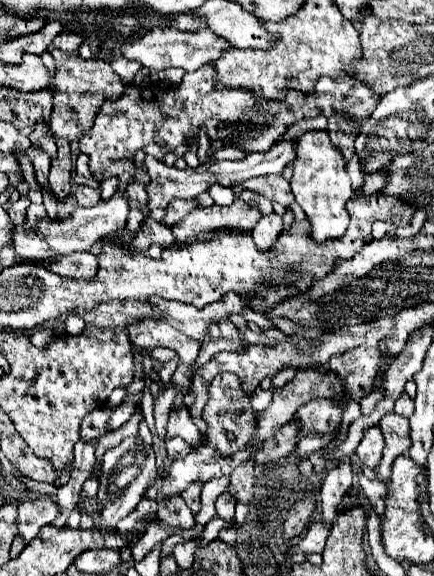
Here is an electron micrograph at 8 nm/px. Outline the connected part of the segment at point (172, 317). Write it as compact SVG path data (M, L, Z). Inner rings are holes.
M229 293L225 299L203 309L177 301L165 301L157 295L151 295L147 303L157 309L157 313L153 315L157 321L165 321L171 327L177 327L177 331L183 331L187 337L197 341L205 337L205 331L209 331L209 325L213 321L229 317L229 313L241 313L241 309L247 307L245 299L235 293Z

